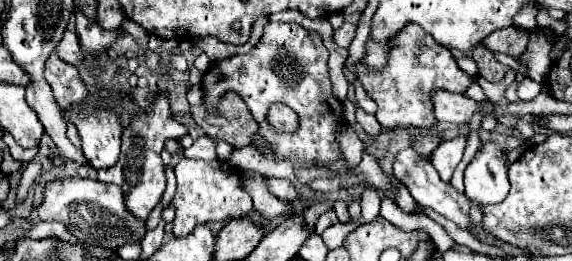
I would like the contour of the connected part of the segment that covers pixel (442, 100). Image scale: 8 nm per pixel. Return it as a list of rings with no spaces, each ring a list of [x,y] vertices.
[[[431,92],[431,102],[433,102],[433,114],[437,120],[451,122],[451,124],[467,124],[473,112],[481,110],[483,114],[491,112],[491,104],[477,104],[465,94],[455,94],[455,92]]]

